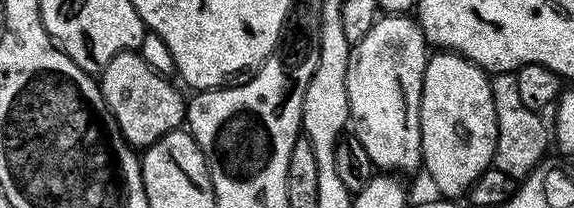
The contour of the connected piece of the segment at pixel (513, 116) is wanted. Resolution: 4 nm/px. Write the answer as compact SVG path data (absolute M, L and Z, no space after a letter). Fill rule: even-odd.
M499 72L490 77L492 101L495 104L497 136L492 165L514 180L522 180L544 159L547 142L550 143L549 128L536 111L523 106L519 97L516 73Z

